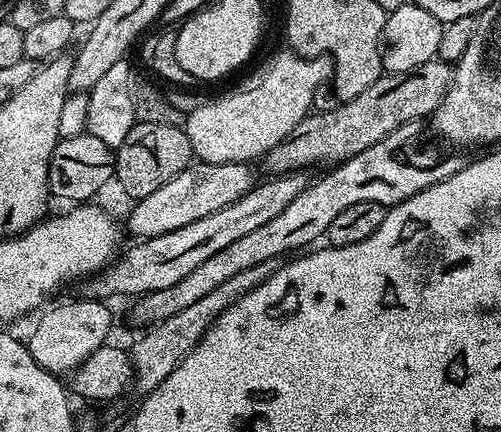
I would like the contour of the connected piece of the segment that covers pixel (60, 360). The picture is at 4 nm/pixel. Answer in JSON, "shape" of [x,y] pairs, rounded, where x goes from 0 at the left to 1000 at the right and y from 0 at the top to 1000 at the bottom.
{"shape":[[[158,685],[154,694],[124,697],[108,708],[102,704],[82,727],[86,734],[70,748],[68,764],[62,766],[60,780],[56,778],[56,806],[64,831],[72,831],[72,840],[80,840],[80,850],[98,863],[138,866],[152,850],[160,850],[160,840],[168,840],[168,831],[176,831],[184,813],[222,787],[220,759],[228,752],[228,734],[212,708],[218,704],[194,688]]]}

